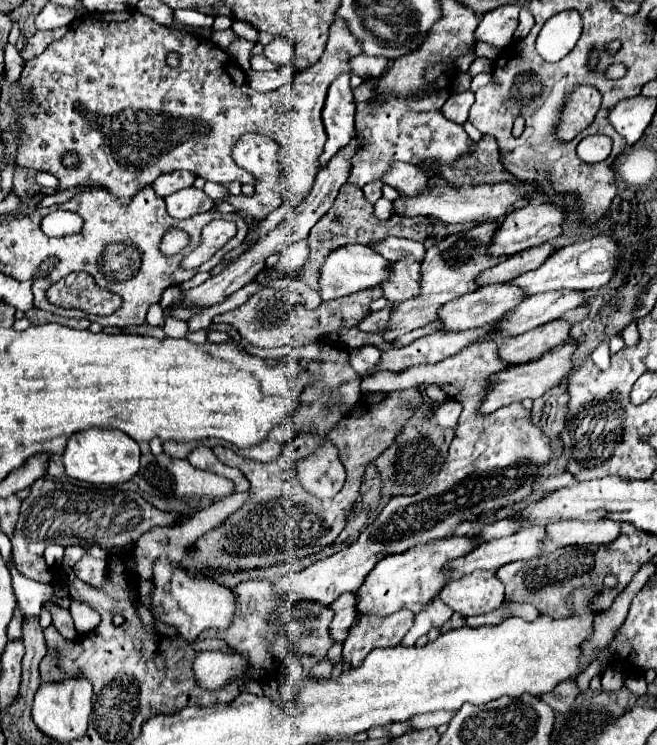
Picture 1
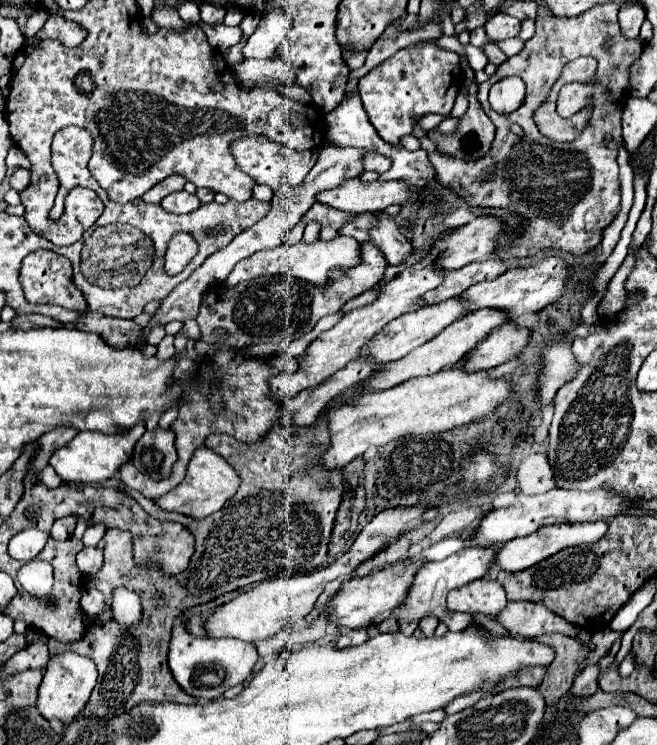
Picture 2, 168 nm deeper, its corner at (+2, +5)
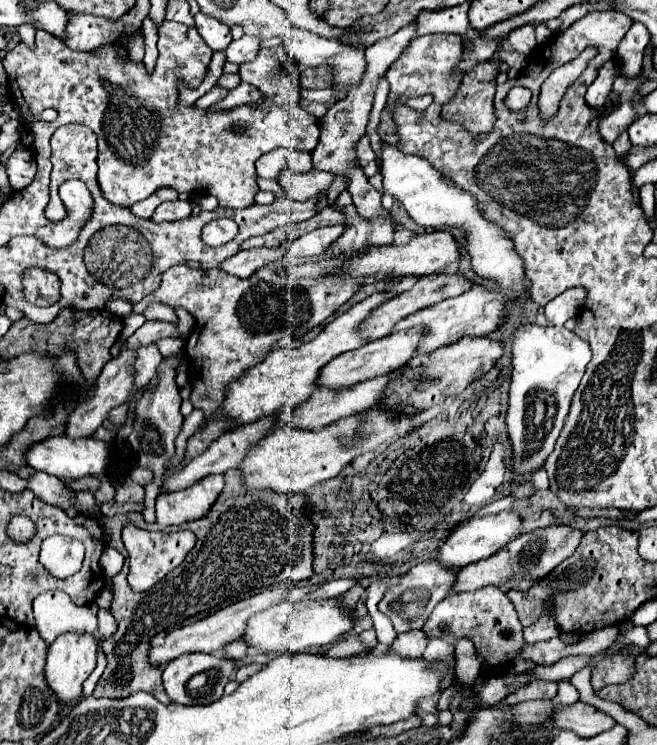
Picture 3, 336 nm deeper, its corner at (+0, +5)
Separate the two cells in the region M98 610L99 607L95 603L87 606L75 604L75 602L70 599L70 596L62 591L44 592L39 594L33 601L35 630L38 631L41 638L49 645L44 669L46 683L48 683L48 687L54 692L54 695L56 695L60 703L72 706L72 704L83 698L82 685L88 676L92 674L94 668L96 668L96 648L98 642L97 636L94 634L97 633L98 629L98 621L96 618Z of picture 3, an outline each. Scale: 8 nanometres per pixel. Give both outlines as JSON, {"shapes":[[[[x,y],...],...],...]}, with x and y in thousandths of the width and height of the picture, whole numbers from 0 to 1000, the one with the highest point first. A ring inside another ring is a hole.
{"shapes":[[[[75,793],[59,797],[50,807],[50,826],[53,832],[53,846],[58,847],[62,856],[70,863],[79,864],[91,851],[104,847],[128,848],[128,850],[148,850],[149,834],[146,823],[151,815],[145,809],[122,813],[114,811],[107,804],[104,797],[94,793]]],[[[104,847],[91,851],[79,864],[75,864],[67,898],[68,911],[91,944],[110,948],[126,937],[125,919],[146,897],[146,855],[142,850]]]]}

